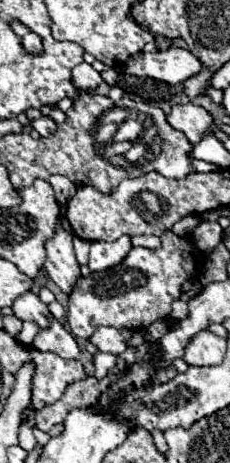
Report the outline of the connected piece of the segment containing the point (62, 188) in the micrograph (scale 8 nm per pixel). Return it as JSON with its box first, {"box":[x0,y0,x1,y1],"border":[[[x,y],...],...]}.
{"box":[49,174,77,206],"border":[[[55,174],[55,176],[49,178],[49,182],[51,182],[51,186],[53,186],[55,194],[57,194],[57,202],[59,202],[61,206],[65,206],[67,200],[71,200],[71,198],[75,196],[75,192],[77,192],[75,182],[71,182],[67,176]]]}

